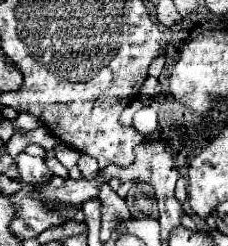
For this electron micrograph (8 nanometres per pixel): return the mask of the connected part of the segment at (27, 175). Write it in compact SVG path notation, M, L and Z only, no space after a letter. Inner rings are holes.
M21 152L17 156L17 168L19 168L21 182L31 184L31 186L43 184L43 182L53 178L53 172L47 168L43 158L33 158L33 156L25 154L25 152Z

